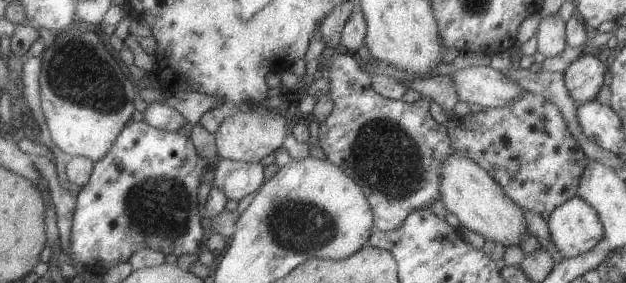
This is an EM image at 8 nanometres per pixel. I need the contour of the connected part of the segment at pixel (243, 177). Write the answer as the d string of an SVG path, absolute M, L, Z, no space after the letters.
M222 159L215 170L214 186L224 190L231 199L244 200L258 192L263 183L262 163Z

